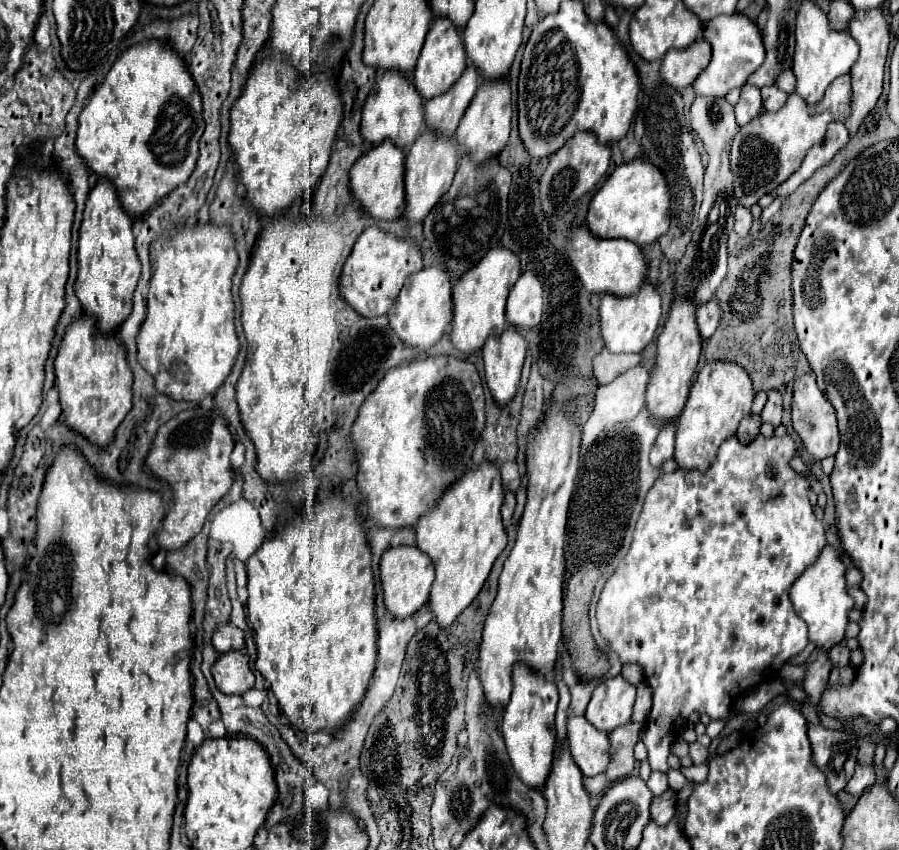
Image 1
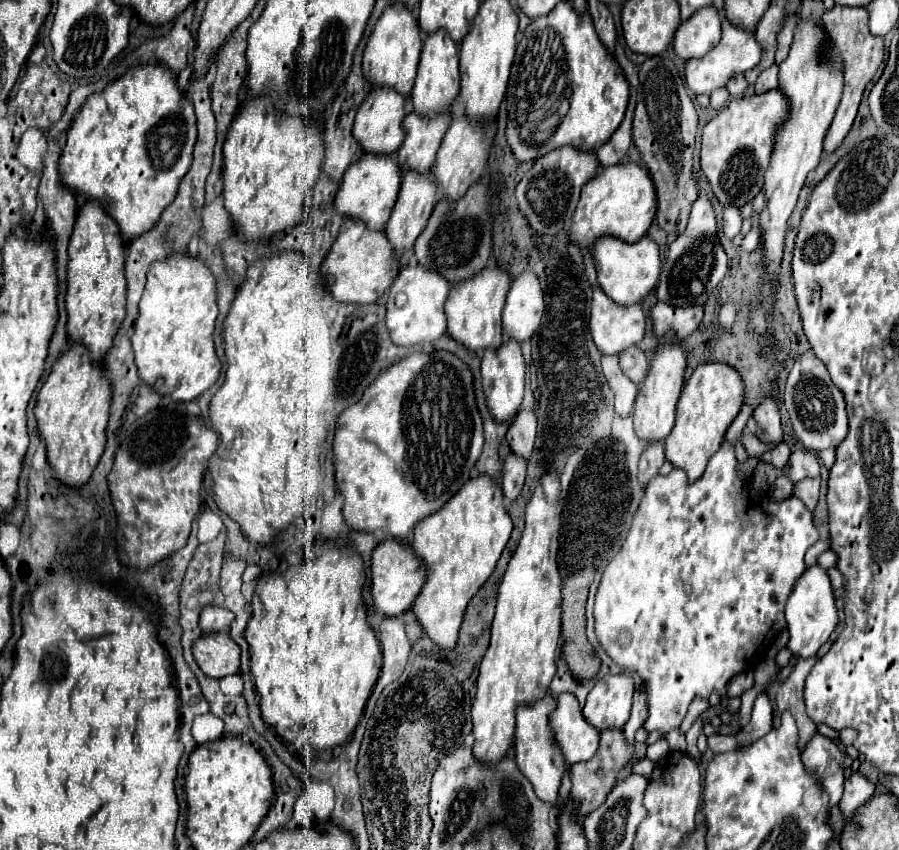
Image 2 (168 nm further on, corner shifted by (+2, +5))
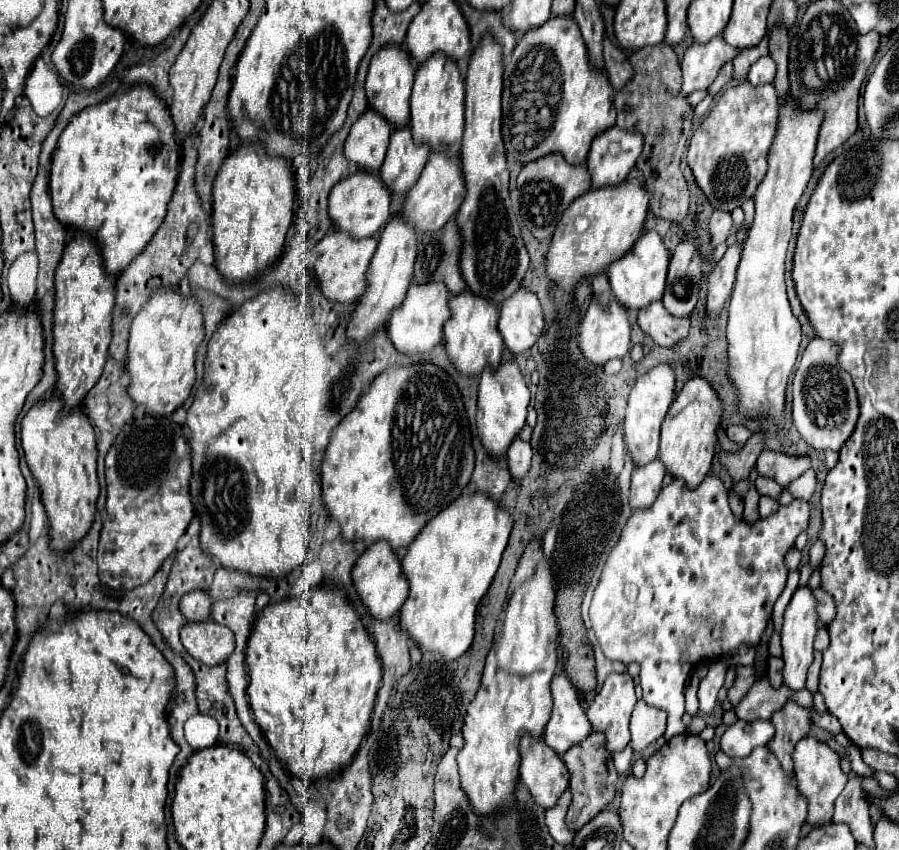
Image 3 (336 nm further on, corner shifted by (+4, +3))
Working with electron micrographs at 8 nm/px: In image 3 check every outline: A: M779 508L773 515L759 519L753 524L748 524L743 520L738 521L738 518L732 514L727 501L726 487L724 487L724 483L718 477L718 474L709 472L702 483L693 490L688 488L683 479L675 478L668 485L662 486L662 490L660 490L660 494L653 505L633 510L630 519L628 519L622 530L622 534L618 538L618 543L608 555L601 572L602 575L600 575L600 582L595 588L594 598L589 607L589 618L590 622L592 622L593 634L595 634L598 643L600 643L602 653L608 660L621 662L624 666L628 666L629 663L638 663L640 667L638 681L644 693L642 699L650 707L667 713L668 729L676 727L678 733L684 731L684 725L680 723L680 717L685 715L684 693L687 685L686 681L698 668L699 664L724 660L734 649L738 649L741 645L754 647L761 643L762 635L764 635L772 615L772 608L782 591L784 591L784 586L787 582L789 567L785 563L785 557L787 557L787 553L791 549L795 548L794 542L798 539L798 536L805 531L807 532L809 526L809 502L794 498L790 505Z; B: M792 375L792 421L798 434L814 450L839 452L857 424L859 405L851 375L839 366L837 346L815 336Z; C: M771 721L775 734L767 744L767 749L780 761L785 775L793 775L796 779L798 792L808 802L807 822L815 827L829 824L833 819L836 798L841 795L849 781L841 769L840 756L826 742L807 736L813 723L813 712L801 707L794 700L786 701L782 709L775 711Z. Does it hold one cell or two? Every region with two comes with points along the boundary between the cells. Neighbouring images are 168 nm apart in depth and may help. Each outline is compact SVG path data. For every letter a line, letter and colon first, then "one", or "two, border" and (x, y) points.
A: one
B: one
C: two, border (807, 736), (804, 736), (794, 746), (792, 774)

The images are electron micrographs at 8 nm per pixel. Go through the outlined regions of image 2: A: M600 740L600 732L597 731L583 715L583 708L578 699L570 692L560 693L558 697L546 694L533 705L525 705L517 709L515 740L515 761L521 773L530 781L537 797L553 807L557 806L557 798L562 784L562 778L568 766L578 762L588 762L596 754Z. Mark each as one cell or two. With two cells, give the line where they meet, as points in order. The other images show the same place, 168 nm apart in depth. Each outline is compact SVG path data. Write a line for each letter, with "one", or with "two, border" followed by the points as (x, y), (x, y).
A: two, border (555, 697), (554, 708), (548, 717), (548, 726), (553, 742), (567, 766)

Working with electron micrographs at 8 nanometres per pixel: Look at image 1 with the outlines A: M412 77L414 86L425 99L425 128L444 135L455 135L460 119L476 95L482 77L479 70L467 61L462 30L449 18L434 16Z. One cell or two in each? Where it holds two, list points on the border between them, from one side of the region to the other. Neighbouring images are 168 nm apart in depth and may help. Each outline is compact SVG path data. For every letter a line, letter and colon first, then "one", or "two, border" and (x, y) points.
A: two, border (469, 63), (447, 90), (425, 100)

